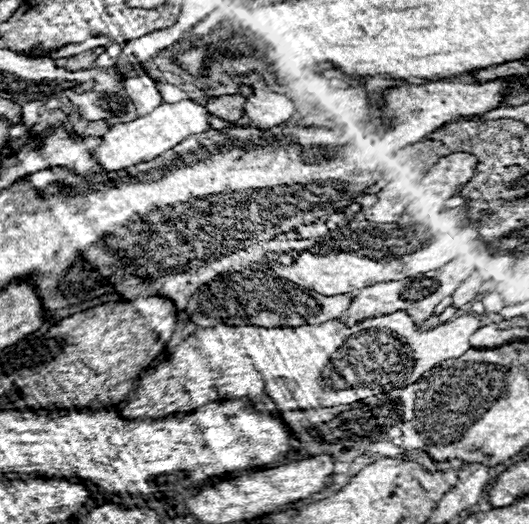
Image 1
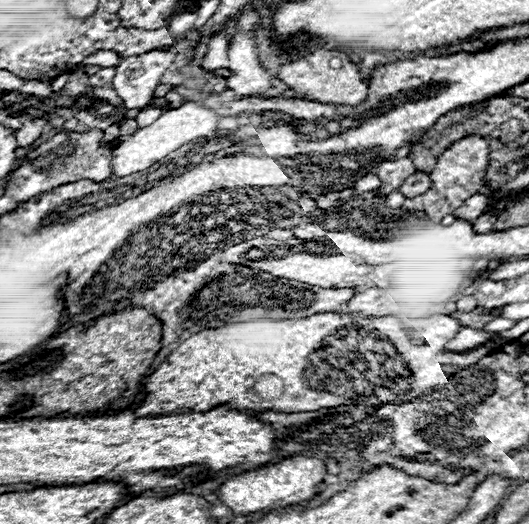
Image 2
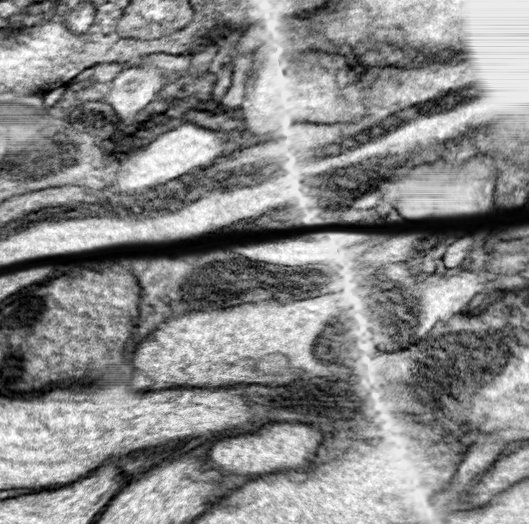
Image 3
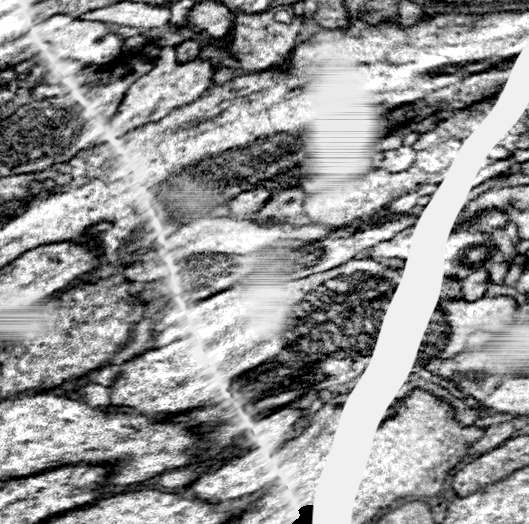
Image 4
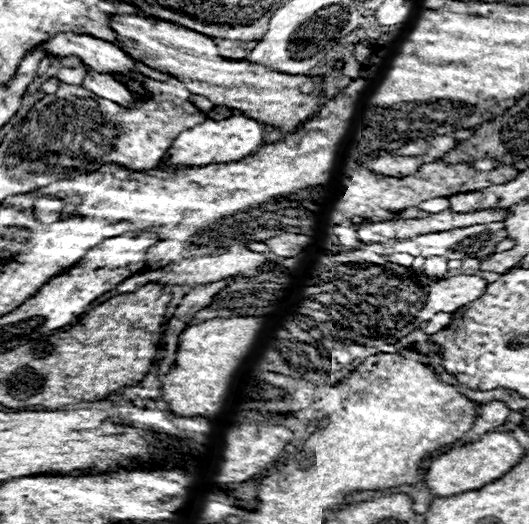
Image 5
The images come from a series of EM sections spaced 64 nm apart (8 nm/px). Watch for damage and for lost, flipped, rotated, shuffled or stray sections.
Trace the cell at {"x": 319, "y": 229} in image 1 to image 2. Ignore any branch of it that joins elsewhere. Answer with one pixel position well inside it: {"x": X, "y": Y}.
{"x": 308, "y": 232}

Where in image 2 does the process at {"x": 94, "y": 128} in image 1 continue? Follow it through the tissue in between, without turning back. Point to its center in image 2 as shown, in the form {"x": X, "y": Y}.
{"x": 112, "y": 134}

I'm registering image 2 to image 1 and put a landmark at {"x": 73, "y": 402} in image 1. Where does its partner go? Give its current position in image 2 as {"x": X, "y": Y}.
{"x": 86, "y": 410}

